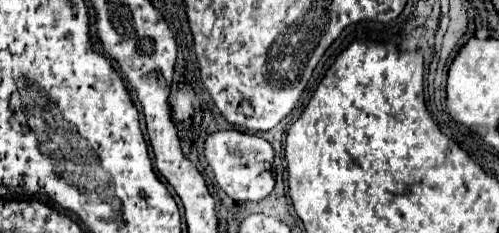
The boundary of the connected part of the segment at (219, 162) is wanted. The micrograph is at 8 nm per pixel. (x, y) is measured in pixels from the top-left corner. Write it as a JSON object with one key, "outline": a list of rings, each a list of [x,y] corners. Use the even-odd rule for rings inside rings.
{"outline":[[[240,131],[212,133],[206,139],[206,161],[210,163],[218,185],[234,201],[262,201],[274,189],[274,151],[272,145],[258,135],[248,135]]]}

